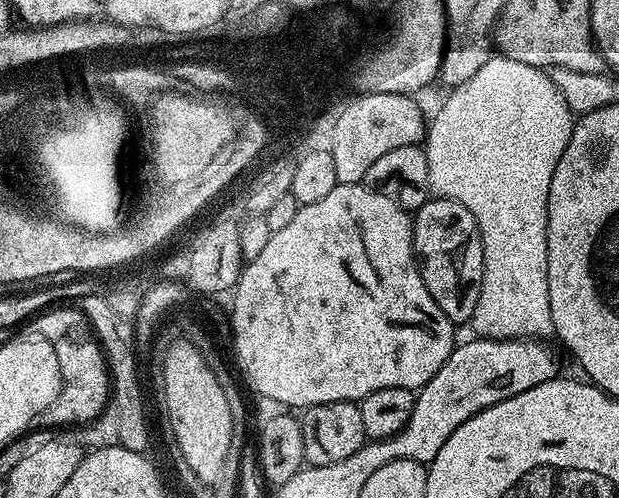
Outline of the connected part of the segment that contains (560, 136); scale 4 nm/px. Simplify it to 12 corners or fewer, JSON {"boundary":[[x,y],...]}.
{"boundary":[[501,53],[424,140],[478,222],[483,339],[554,335],[548,189],[576,115]]}

